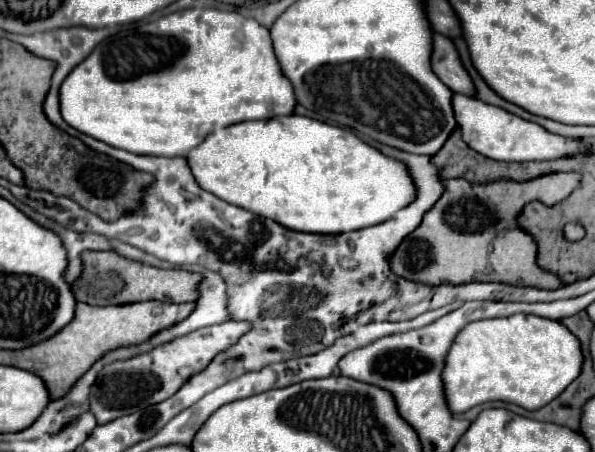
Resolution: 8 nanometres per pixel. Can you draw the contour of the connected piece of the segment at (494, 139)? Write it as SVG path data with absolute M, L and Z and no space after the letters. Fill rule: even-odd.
M453 93L451 99L455 121L461 127L463 141L475 149L481 155L487 155L491 159L499 161L523 161L523 159L539 159L539 161L549 161L549 159L559 159L563 155L571 155L575 151L575 139L551 135L543 131L539 125L525 121L517 115L511 115L495 105L487 105L475 97Z

